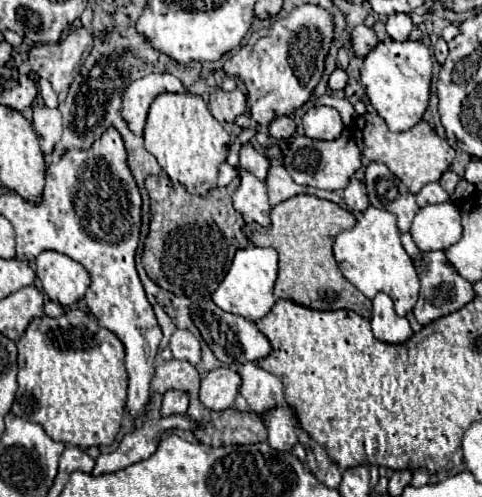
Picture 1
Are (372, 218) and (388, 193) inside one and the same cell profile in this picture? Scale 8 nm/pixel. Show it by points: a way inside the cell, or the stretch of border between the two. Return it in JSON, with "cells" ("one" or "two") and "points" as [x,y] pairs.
{"cells":"two","points":[[370,206],[377,207],[377,209],[385,209],[385,211],[389,211],[389,213],[394,213],[397,216],[400,234],[402,234]]}

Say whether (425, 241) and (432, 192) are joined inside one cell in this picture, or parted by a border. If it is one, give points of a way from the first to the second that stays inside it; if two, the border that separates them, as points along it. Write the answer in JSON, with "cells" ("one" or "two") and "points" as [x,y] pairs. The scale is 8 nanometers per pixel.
{"cells":"two","points":[[420,208],[432,204],[441,204],[450,200]]}

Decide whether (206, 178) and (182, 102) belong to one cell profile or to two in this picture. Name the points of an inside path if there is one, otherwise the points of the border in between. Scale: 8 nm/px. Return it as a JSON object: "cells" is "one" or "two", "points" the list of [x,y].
{"cells":"one","points":[[195,168],[177,126]]}

